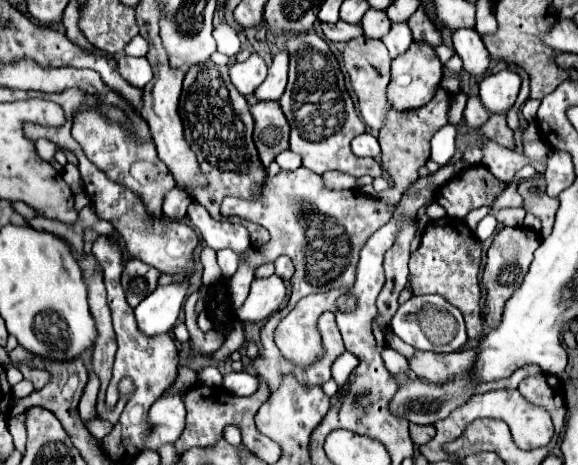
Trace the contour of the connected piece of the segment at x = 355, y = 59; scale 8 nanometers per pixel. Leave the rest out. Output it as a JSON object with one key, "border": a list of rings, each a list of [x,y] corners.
{"border":[[[358,36],[356,40],[350,40],[342,52],[344,58],[344,68],[350,76],[350,84],[354,88],[354,94],[358,98],[358,106],[360,106],[360,114],[362,120],[372,128],[372,130],[380,130],[382,128],[382,120],[386,116],[388,110],[388,100],[386,100],[386,88],[390,82],[390,56],[386,46],[382,44],[382,40],[372,40],[366,36]]]}

